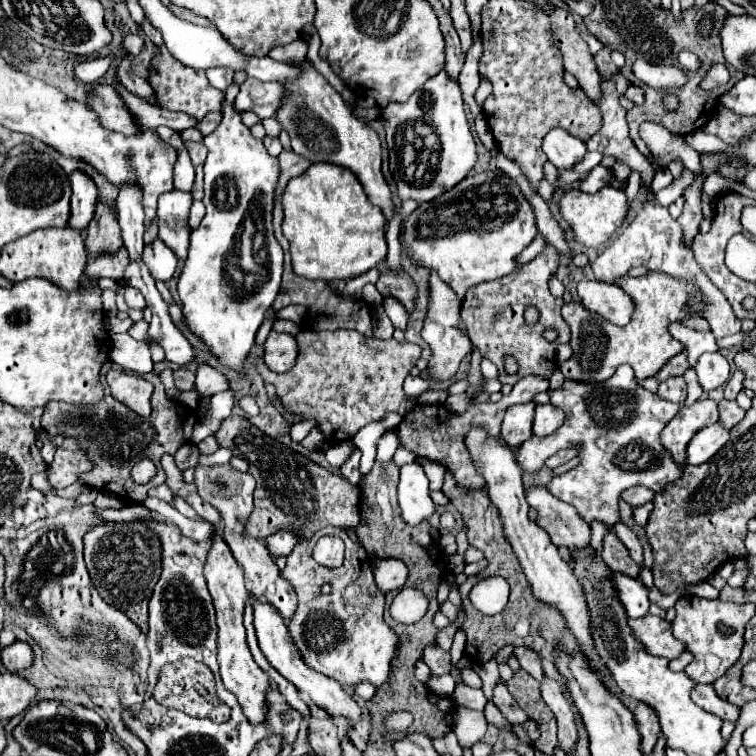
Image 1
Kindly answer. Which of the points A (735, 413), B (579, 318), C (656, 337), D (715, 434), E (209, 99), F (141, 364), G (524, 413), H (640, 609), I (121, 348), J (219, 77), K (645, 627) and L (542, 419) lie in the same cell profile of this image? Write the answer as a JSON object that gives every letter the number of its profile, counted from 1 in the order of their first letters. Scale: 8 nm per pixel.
{"A":1,"B":2,"C":2,"D":3,"E":4,"F":5,"G":6,"H":7,"I":5,"J":8,"K":9,"L":10}

